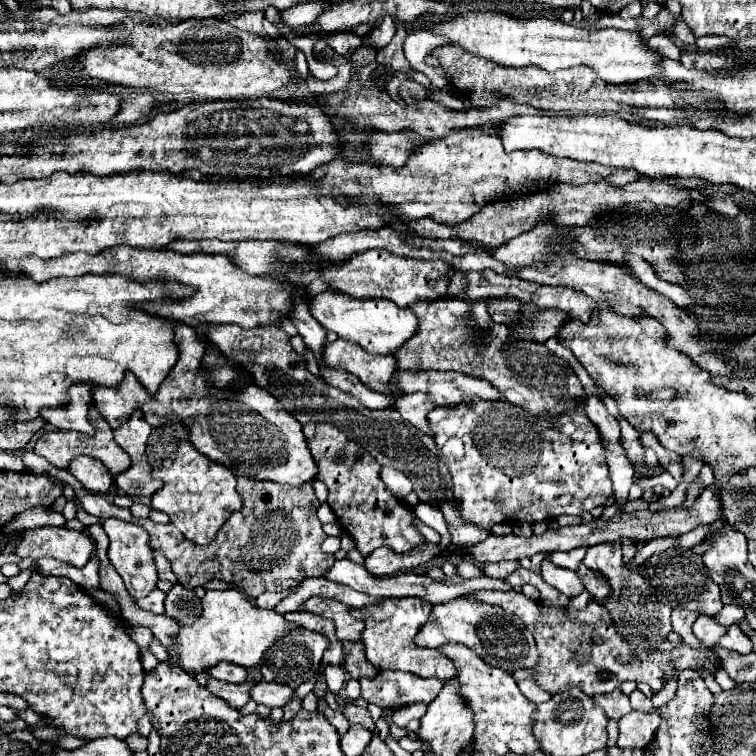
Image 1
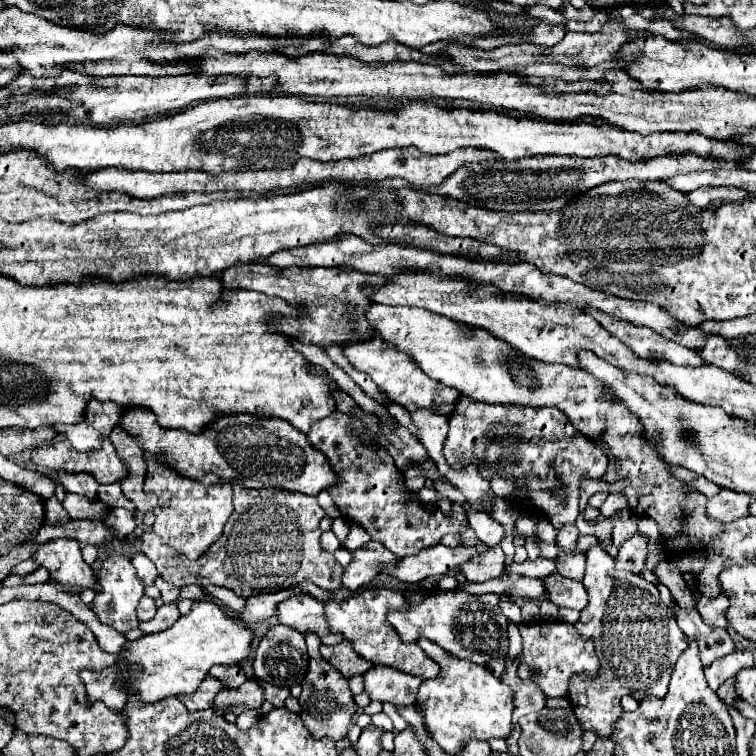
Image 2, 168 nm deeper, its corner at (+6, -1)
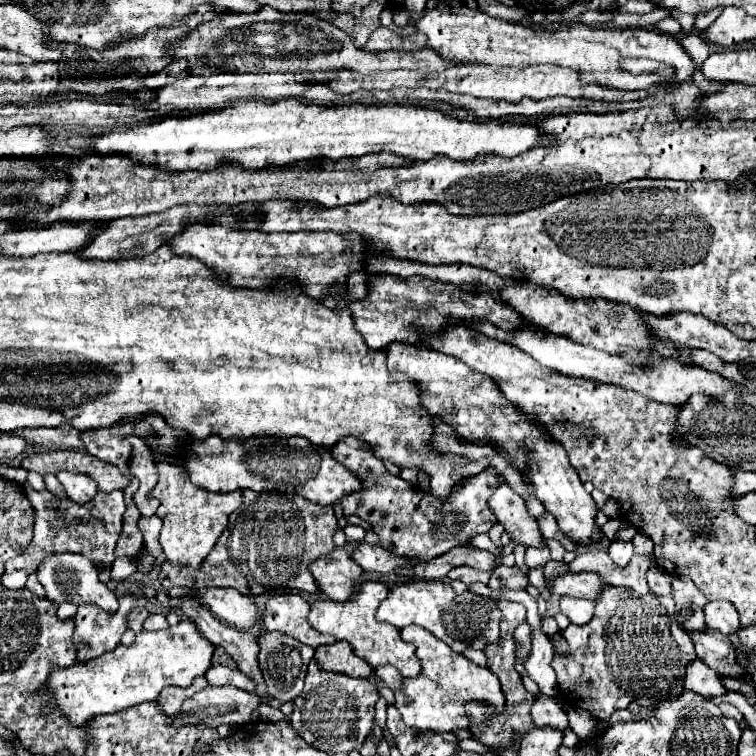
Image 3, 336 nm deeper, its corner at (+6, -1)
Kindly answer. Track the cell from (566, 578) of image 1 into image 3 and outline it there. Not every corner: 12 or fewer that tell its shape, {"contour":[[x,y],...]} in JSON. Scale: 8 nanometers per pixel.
{"contour":[[561,598],[561,612],[573,624],[593,618],[593,600]]}

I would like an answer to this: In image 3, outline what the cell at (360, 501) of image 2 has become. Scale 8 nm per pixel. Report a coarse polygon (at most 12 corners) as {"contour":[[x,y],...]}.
{"contour":[[361,438],[331,456],[361,480],[343,512],[391,554],[431,560],[497,520],[495,468],[441,500],[391,474]]}

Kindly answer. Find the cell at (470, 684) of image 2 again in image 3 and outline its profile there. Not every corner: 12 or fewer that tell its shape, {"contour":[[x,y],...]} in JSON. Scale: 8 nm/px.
{"contour":[[407,626],[421,674],[395,692],[407,726],[469,728],[465,710],[501,714],[499,678],[455,654],[425,628]]}

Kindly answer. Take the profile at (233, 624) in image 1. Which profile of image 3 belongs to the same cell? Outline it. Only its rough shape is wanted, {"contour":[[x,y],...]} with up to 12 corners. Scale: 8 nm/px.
{"contour":[[189,620],[55,670],[75,724],[191,686],[215,646]]}

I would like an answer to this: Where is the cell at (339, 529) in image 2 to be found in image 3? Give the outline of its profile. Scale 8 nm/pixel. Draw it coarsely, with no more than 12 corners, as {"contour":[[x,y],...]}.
{"contour":[[347,524],[343,529],[347,542],[364,540],[366,530]]}

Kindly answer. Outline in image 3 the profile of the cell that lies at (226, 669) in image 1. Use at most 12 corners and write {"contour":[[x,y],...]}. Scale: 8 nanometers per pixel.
{"contour":[[211,666],[205,678],[211,686],[255,690],[241,670]]}

